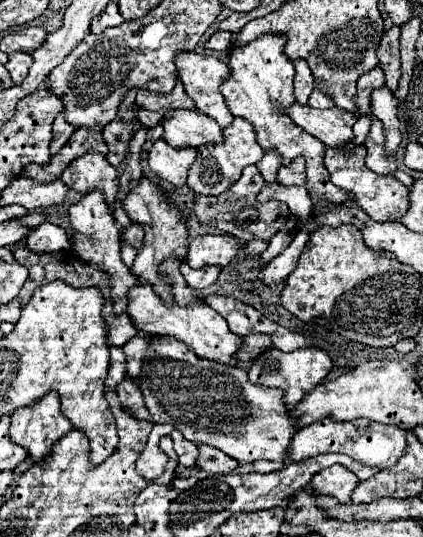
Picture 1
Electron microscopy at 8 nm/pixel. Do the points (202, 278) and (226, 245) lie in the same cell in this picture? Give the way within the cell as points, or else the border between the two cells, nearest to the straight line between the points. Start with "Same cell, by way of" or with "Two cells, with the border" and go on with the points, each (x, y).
Two cells, with the border (186, 261), (190, 268), (198, 269), (203, 268), (204, 266), (215, 266), (220, 267), (221, 269)

